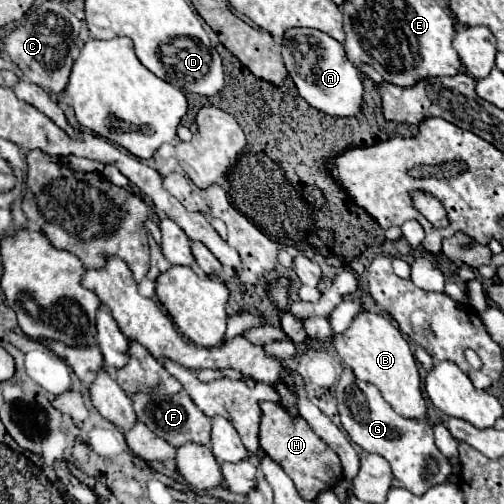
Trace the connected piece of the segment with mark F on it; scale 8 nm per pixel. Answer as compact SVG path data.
M180 391L172 397L150 397L150 395L132 395L134 411L138 415L138 421L146 423L156 435L166 439L174 447L182 447L186 443L198 443L198 445L210 445L210 431L212 423L210 419L194 405L194 401L188 397L186 391Z

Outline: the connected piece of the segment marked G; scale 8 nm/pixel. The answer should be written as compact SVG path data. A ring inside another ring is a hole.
M344 367L342 379L336 387L336 399L342 427L348 431L350 439L358 443L364 451L382 455L390 463L394 477L402 481L402 485L414 495L422 495L430 487L444 483L454 471L450 459L444 457L434 443L432 425L426 421L404 419L402 415L398 415L380 395L378 387L366 381L358 381L350 367Z

